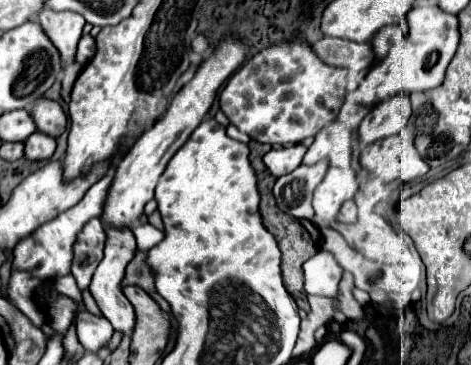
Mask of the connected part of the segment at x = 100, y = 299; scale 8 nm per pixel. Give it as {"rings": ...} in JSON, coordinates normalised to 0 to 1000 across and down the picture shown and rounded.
{"rings":[[[261,625],[261,630],[227,630],[227,636],[231,641],[227,641],[227,663],[223,663],[223,707],[206,729],[189,795],[193,795],[197,816],[202,816],[214,860],[240,888],[240,904],[244,910],[257,910],[257,915],[278,915],[278,904],[287,893],[287,855],[282,855],[282,838],[274,838],[274,822],[261,811],[257,767],[265,756],[265,729],[274,723],[274,712],[291,690],[287,647],[282,647],[282,636],[274,625]]]}

